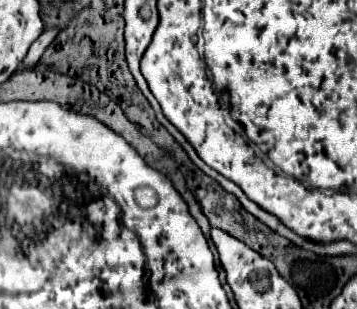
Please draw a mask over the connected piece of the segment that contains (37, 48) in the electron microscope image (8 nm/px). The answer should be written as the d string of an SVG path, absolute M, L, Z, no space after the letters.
M58 28L44 30L37 40L31 45L29 51L23 60L27 68L32 68L40 60L46 48L55 40L59 33Z

